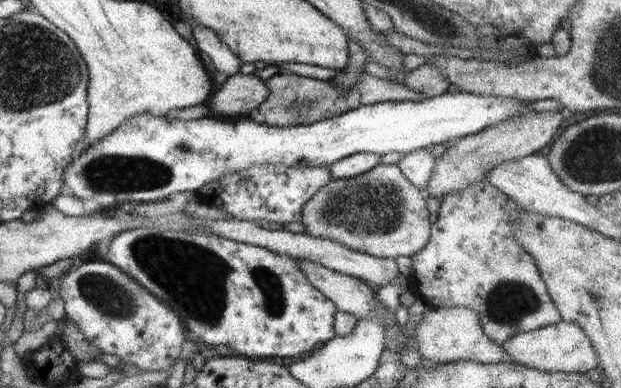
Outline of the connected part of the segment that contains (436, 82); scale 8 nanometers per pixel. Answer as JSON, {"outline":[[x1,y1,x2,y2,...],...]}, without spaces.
{"outline":[[431,63,420,65,406,73,402,83,412,91,424,94,428,98,442,95,450,87,441,69]]}

